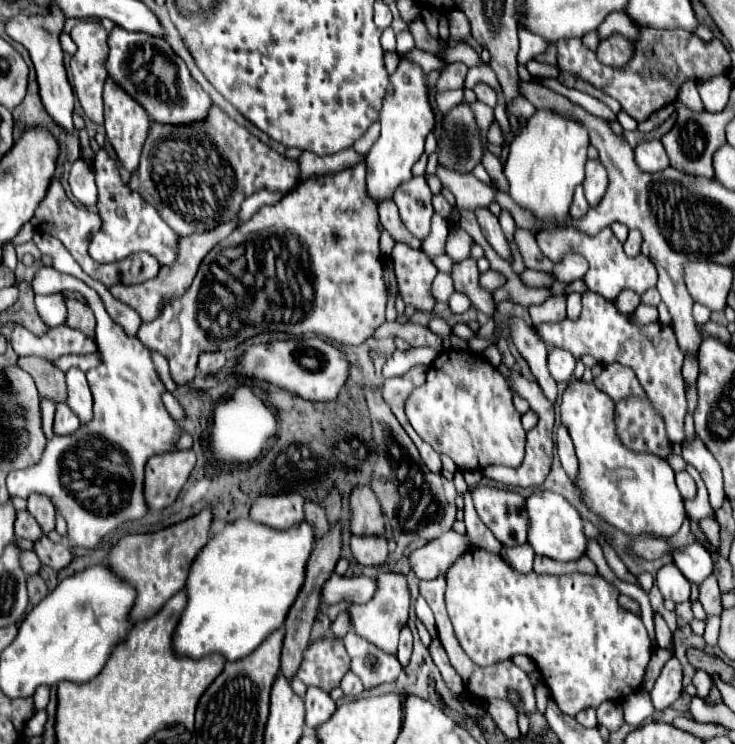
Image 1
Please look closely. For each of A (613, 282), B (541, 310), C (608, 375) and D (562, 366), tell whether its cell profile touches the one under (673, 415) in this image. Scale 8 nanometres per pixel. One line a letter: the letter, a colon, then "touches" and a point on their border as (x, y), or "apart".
A: touches (600, 295)
B: touches (550, 321)
C: touches (633, 371)
D: touches (564, 350)

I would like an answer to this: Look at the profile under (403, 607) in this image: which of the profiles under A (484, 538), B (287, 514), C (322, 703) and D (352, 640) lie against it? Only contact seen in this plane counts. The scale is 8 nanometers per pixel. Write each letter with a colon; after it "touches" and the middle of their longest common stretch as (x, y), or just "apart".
A: apart
B: apart
C: apart
D: touches (373, 643)

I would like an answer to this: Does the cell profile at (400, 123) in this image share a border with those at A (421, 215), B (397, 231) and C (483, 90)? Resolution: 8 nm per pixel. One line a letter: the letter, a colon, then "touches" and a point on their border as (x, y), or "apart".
A: touches (399, 186)
B: touches (384, 201)
C: apart

